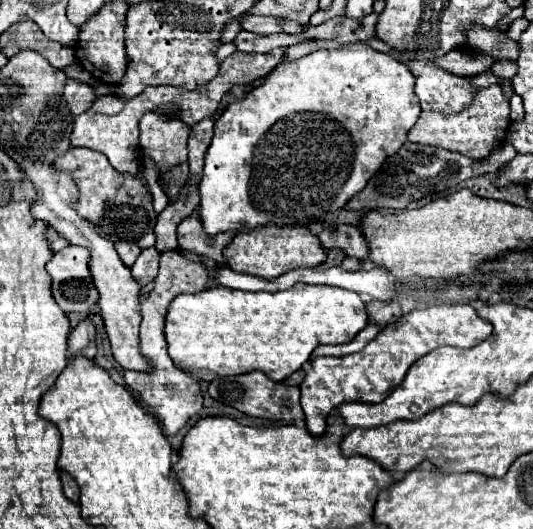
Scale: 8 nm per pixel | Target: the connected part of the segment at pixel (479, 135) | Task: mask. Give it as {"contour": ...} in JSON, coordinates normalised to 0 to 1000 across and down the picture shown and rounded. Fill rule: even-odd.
{"contour":[[[925,161],[917,168],[899,172],[891,180],[887,195],[857,217],[794,210],[786,217],[779,240],[767,248],[767,267],[794,270],[794,274],[816,274],[816,278],[835,278],[842,285],[854,285],[854,289],[865,289],[872,297],[887,297],[887,301],[902,304],[947,267],[947,251],[951,251],[955,233],[959,233],[955,191],[944,183],[940,164]]]}

